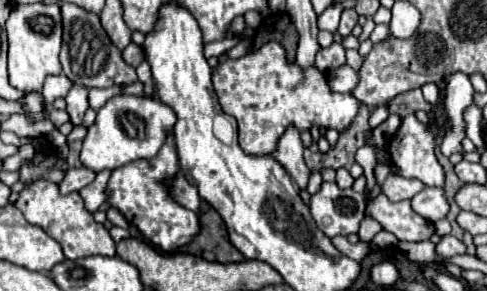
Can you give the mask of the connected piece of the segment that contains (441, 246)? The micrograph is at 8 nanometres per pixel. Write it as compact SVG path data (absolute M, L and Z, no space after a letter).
M445 234L435 244L435 254L441 256L441 258L451 258L451 256L457 256L457 254L465 254L465 244L459 242L455 236Z

